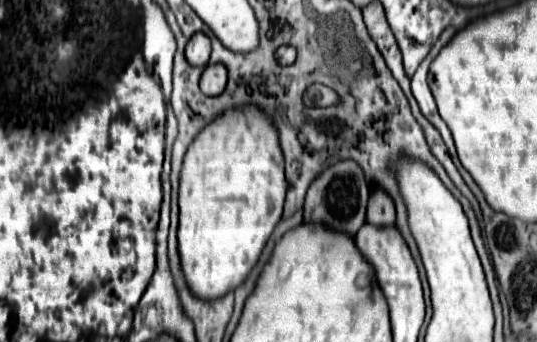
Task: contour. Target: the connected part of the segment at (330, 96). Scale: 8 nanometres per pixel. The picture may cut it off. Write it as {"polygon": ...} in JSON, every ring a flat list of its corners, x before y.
{"polygon":[[309,85,303,93,303,103,305,107,329,107,333,103,337,103,337,93,333,93,329,87,325,85]]}

